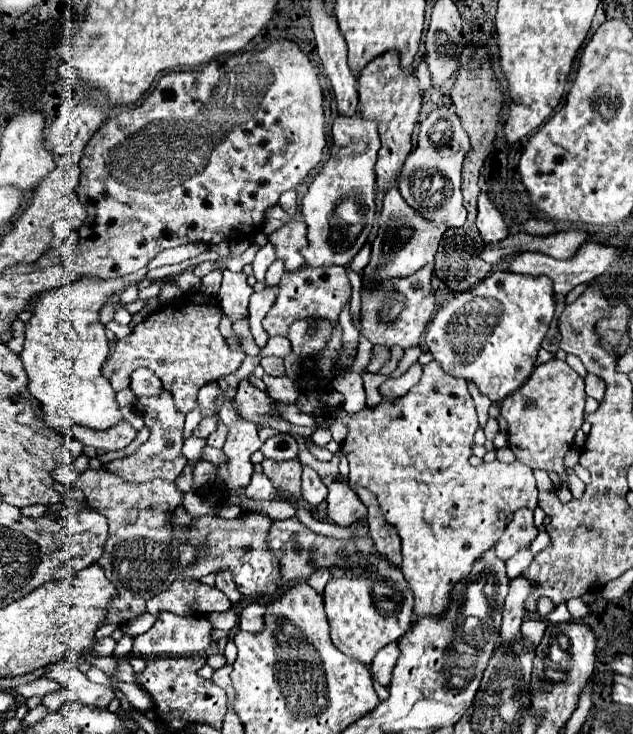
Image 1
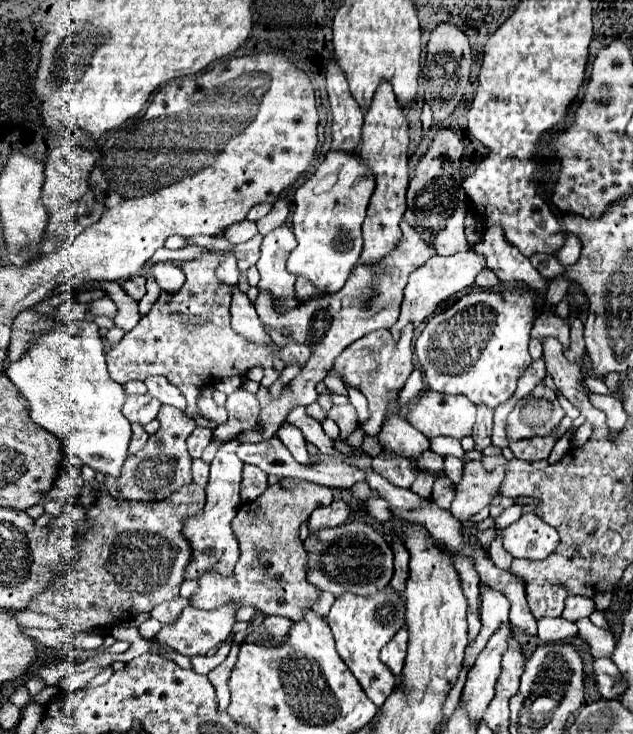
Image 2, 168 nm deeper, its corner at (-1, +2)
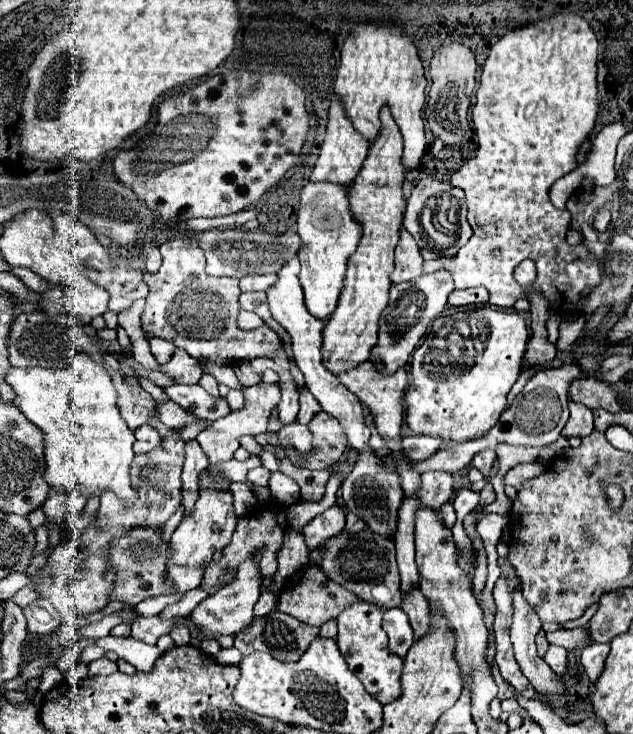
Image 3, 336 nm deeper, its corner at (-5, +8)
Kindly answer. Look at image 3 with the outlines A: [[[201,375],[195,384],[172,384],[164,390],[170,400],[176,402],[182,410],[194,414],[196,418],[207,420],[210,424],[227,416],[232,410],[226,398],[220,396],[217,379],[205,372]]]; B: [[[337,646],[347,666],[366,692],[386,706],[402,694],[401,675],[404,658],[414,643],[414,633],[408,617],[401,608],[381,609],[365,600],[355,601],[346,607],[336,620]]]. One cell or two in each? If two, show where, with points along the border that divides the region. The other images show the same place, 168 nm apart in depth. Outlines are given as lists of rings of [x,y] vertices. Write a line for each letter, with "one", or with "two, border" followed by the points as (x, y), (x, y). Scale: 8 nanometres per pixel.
A: two, border (196, 383), (212, 395), (220, 397)
B: two, border (384, 609), (381, 617), (381, 627), (387, 636), (387, 646), (403, 659)

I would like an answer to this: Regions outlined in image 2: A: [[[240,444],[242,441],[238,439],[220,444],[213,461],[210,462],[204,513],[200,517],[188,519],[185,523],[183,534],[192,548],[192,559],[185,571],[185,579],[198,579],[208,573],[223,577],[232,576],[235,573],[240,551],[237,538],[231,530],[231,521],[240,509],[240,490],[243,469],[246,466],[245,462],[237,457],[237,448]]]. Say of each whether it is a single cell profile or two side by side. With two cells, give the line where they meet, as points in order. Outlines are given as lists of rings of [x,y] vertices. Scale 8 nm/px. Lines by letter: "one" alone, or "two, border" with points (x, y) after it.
A: one

